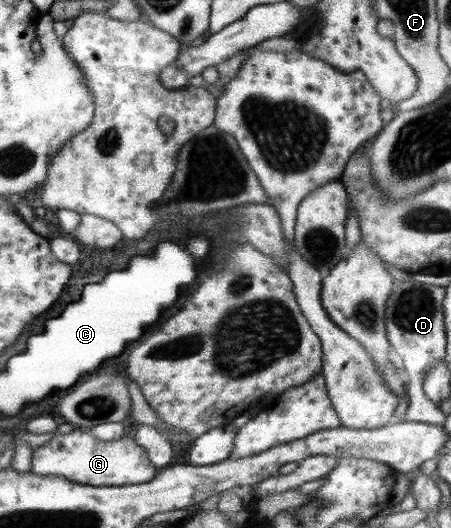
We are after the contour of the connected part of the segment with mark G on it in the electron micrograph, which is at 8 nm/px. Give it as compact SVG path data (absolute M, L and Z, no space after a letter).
M85 429L58 432L50 442L33 450L31 471L36 474L63 476L74 483L88 486L123 486L144 484L153 480L158 468L148 459L146 451L128 436L120 440L102 441Z

